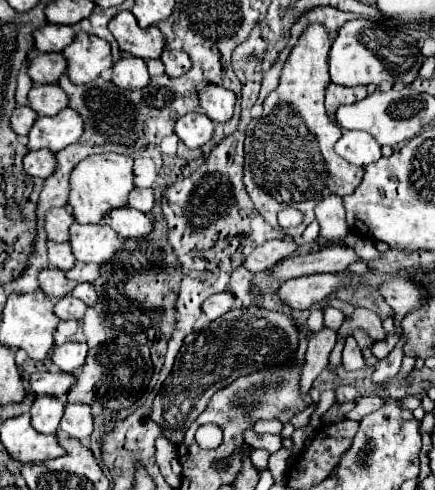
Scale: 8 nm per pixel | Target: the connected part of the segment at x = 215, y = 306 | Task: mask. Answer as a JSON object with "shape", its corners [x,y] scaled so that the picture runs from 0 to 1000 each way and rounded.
{"shape":[[[508,596],[508,600],[490,600],[485,608],[476,608],[462,629],[480,653],[494,653],[513,645],[522,633],[531,633],[531,624],[536,624],[536,600]]]}

